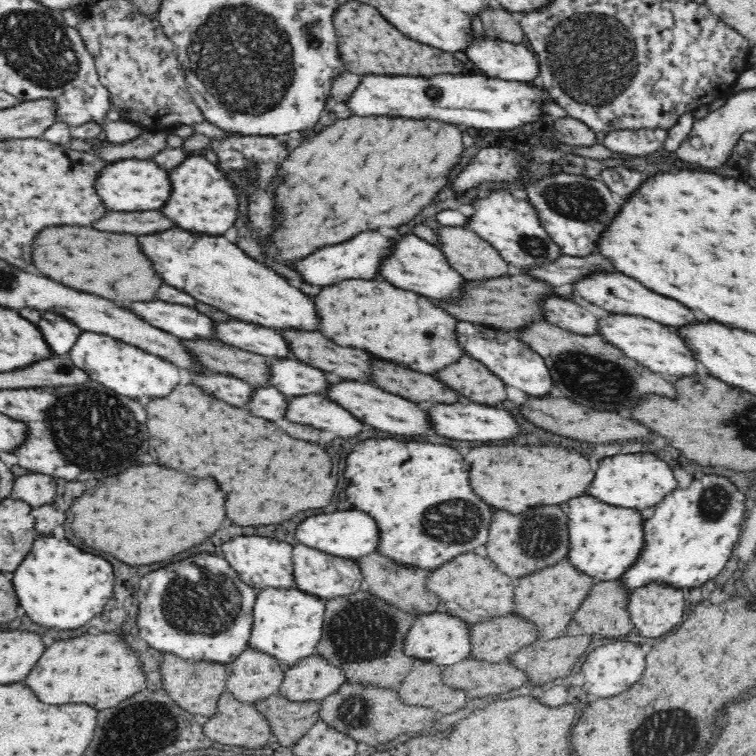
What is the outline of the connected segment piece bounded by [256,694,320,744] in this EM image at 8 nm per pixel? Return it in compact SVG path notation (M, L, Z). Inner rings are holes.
M272 694L270 698L260 700L256 710L268 720L270 730L280 744L284 744L284 740L294 744L318 720L320 704L292 704L280 694Z

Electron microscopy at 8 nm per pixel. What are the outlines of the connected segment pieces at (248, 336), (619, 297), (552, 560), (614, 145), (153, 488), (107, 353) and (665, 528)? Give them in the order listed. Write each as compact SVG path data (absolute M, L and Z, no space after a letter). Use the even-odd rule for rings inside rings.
M224 322L218 328L218 339L232 344L242 350L254 352L271 359L294 359L294 351L288 344L288 339L278 334L272 328L264 328L260 324L246 322Z
M594 274L594 276L588 276L580 282L574 282L572 284L572 291L580 298L584 298L592 304L598 304L602 306L604 310L610 310L610 312L618 312L618 314L634 314L634 316L644 316L644 318L652 318L660 324L668 324L668 326L690 326L690 324L698 324L702 322L702 318L692 312L692 308L680 304L678 300L674 298L666 298L658 292L652 292L648 290L646 286L642 286L638 280L630 278L630 276L624 276L624 274Z
M556 506L530 508L520 516L512 516L510 512L494 512L486 550L488 558L498 566L498 570L510 578L520 578L540 568L552 566L568 554L568 532L564 528L564 512Z
M664 129L617 130L608 132L602 144L614 155L620 153L644 159L647 154L662 148L666 137L667 131Z
M138 466L124 476L106 478L92 492L82 494L68 510L74 512L72 532L92 552L106 552L130 566L168 564L182 550L196 548L212 536L224 520L224 492L210 478L192 480L186 474L164 466ZM190 510L220 510L220 512L190 512ZM166 514L166 516L162 516ZM176 532L176 536L174 536Z
M82 331L71 346L68 356L76 366L88 371L92 380L129 397L144 400L149 397L163 397L184 381L183 371L172 363L108 333Z
M702 476L686 490L672 490L656 506L652 518L644 520L644 546L624 576L626 590L636 590L650 582L672 588L698 588L714 578L738 542L744 520L744 496L720 476Z

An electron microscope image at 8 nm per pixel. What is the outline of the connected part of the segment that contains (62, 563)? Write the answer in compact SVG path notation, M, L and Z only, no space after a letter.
M44 536L34 542L32 552L28 552L20 568L16 568L12 584L20 606L34 624L44 628L76 630L104 610L106 602L112 598L114 574L112 566L104 558L86 554L68 540Z

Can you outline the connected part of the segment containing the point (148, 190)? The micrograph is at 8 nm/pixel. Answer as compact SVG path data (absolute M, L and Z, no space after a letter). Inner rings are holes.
M120 160L114 162L108 172L104 172L104 180L100 180L100 192L104 192L104 202L108 208L118 212L158 210L170 200L172 180L170 172L160 168L154 160Z

